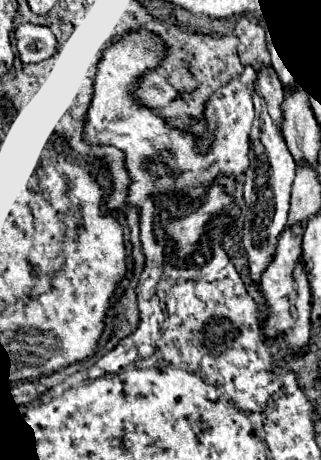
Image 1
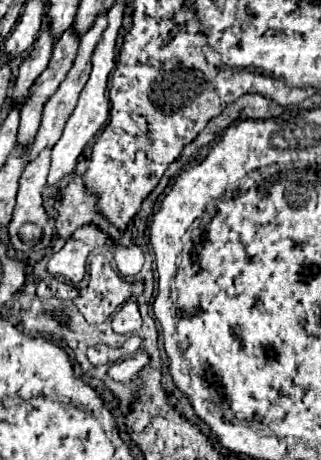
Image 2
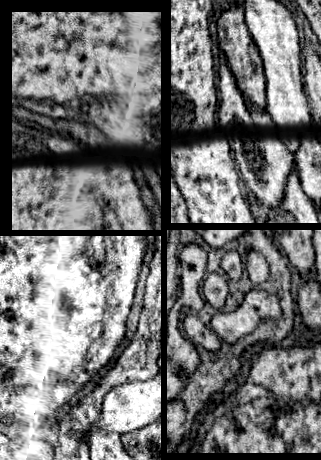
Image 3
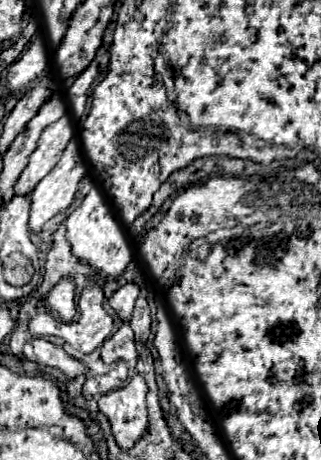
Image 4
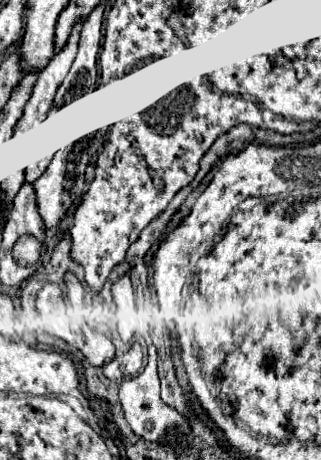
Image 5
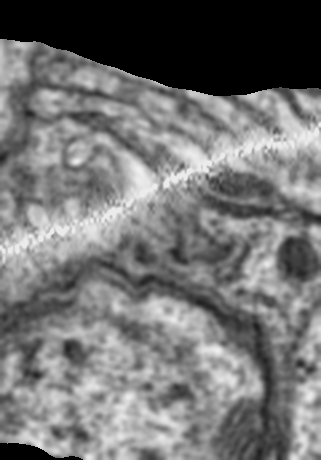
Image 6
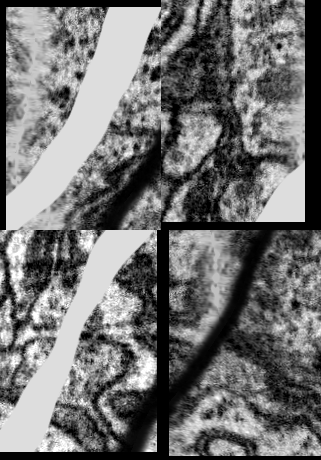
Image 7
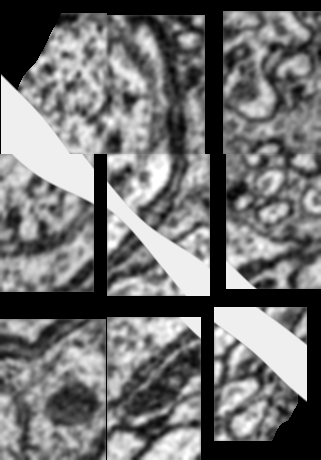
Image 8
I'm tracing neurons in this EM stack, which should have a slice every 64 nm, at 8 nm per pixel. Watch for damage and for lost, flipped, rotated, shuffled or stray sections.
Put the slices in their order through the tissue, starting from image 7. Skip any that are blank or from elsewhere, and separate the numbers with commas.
7, 1, 6, 8, 3, 5, 4, 2

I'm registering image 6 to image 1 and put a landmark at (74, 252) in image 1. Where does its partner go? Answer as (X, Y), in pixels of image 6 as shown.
(163, 356)

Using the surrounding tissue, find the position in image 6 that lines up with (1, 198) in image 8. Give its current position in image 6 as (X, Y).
(169, 413)

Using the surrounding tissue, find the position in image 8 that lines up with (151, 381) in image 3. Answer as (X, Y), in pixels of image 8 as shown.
(257, 121)

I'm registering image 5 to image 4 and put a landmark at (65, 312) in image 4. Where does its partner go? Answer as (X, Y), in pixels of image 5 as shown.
(71, 293)

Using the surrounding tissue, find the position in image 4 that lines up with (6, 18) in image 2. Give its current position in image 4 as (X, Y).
(17, 40)

